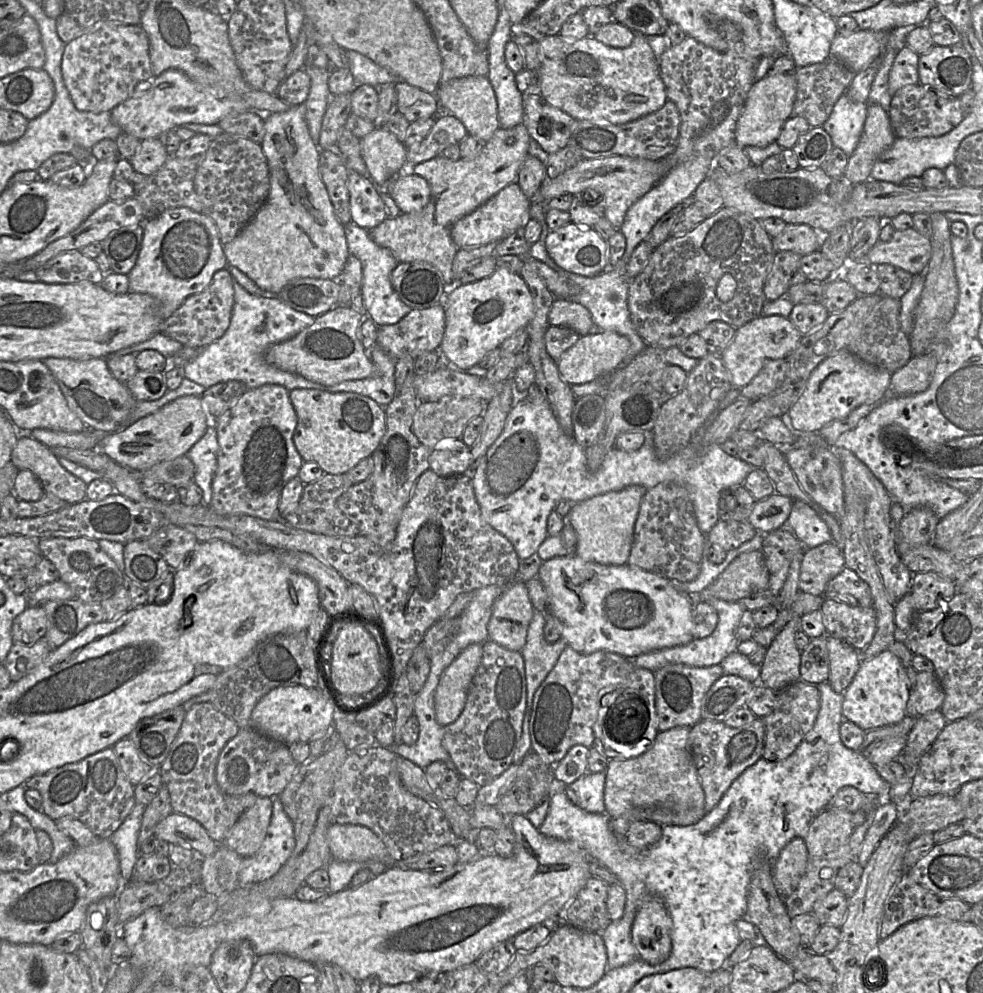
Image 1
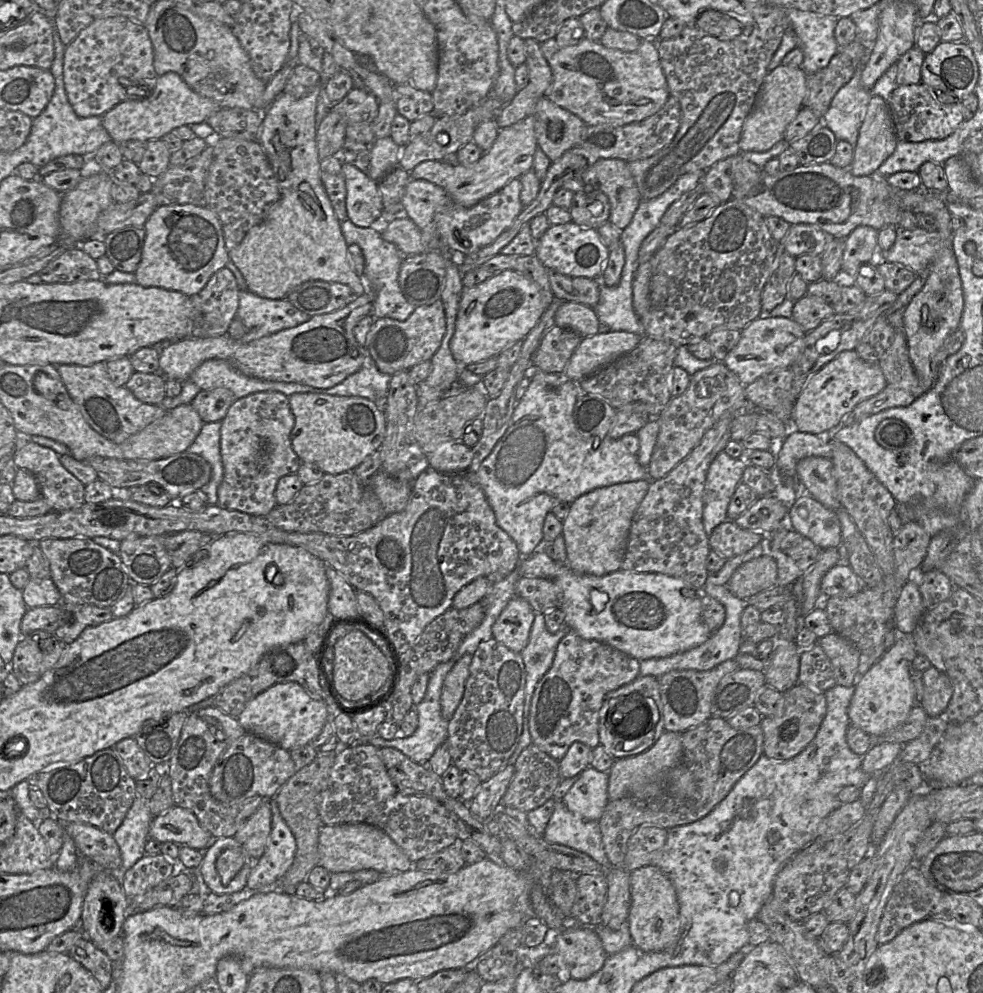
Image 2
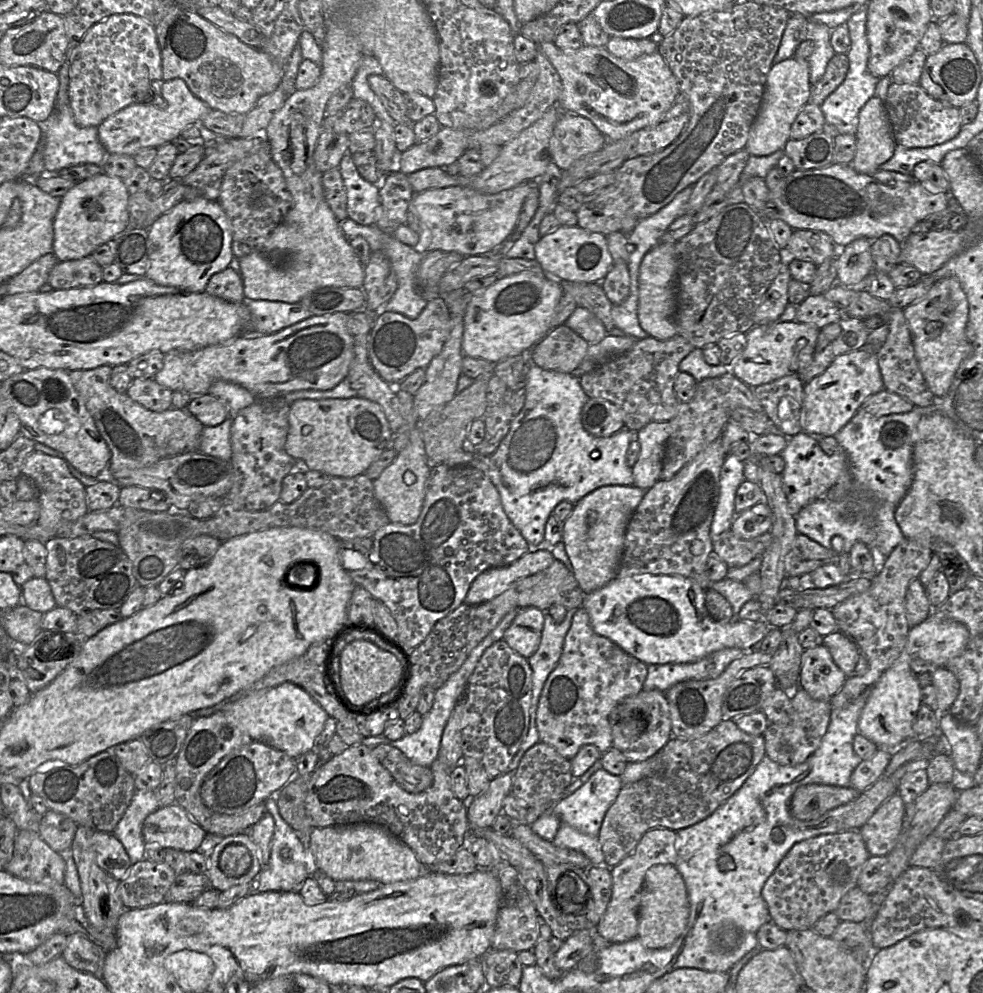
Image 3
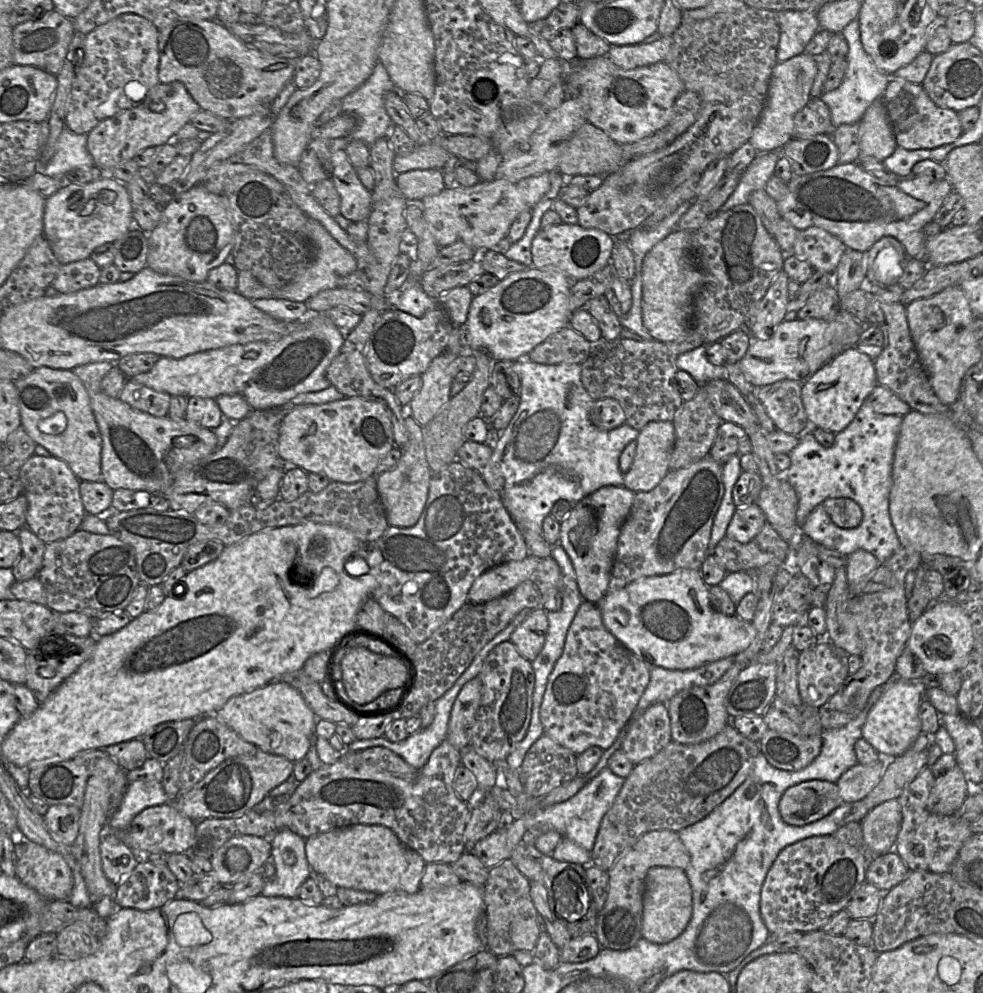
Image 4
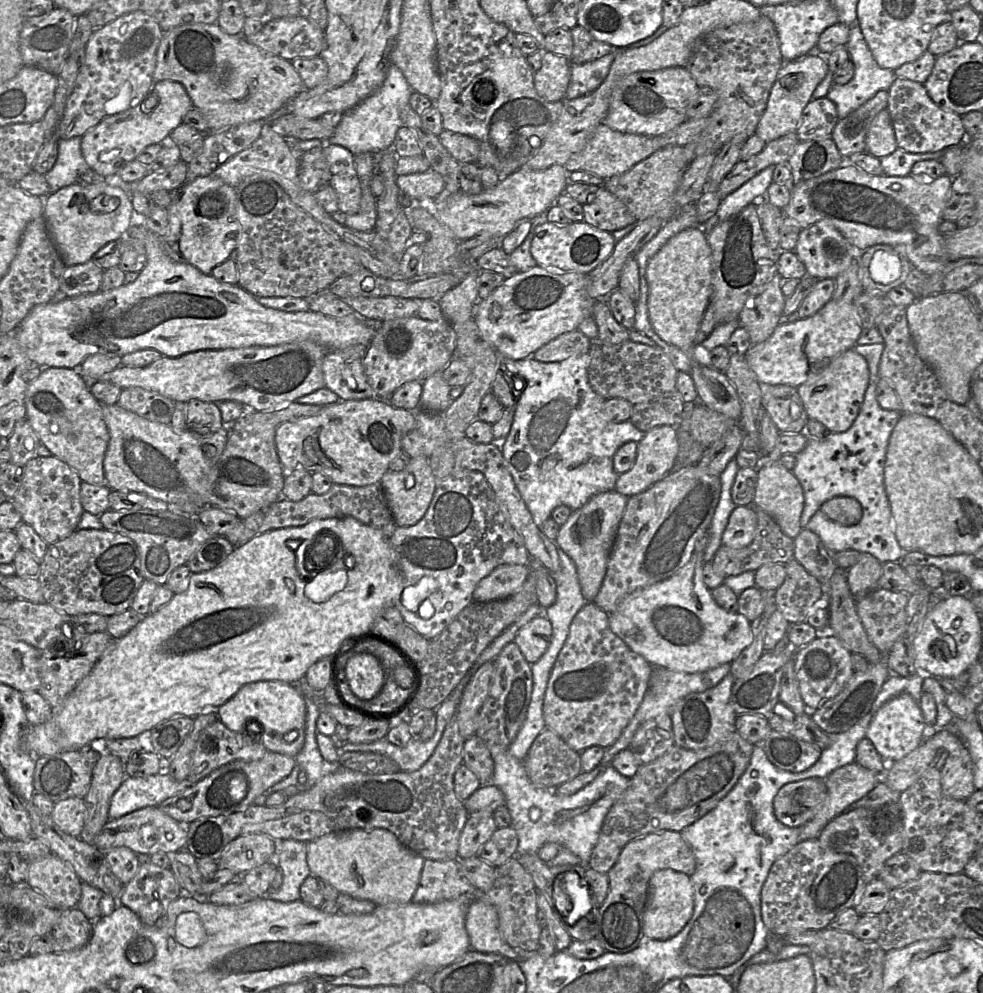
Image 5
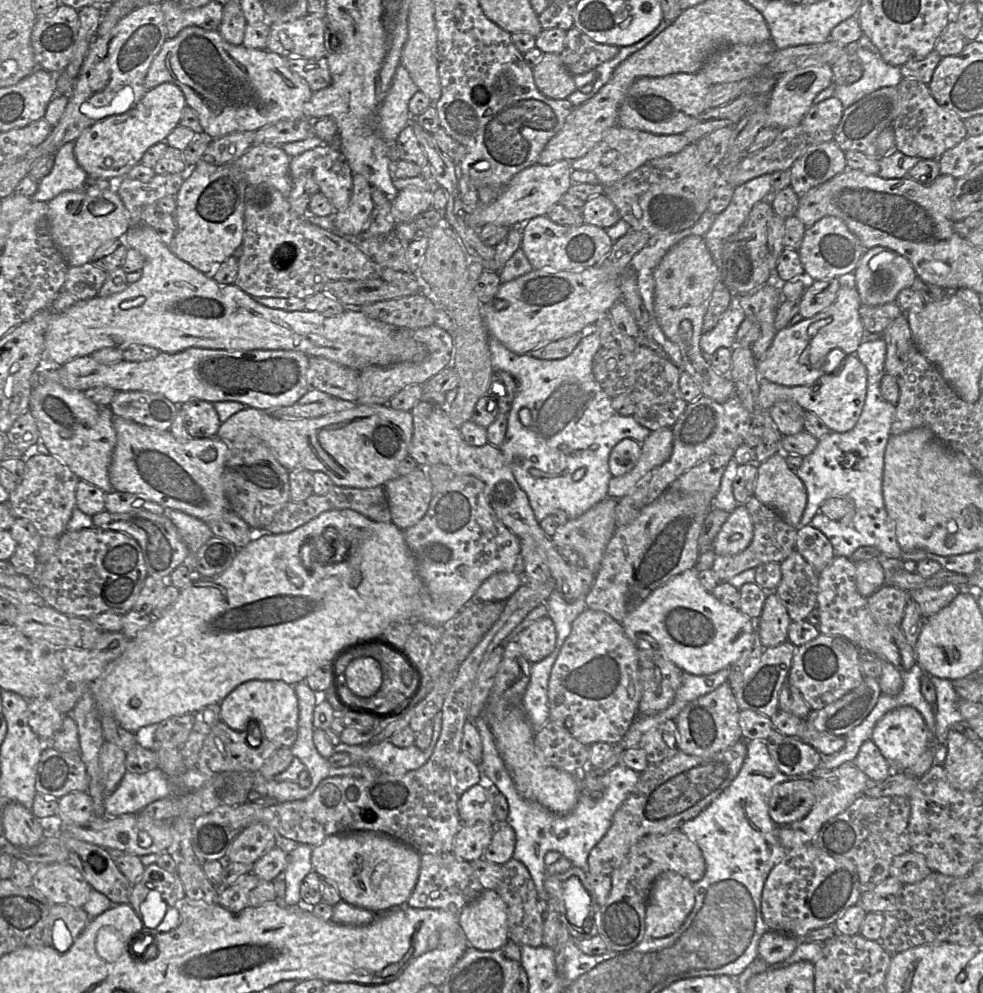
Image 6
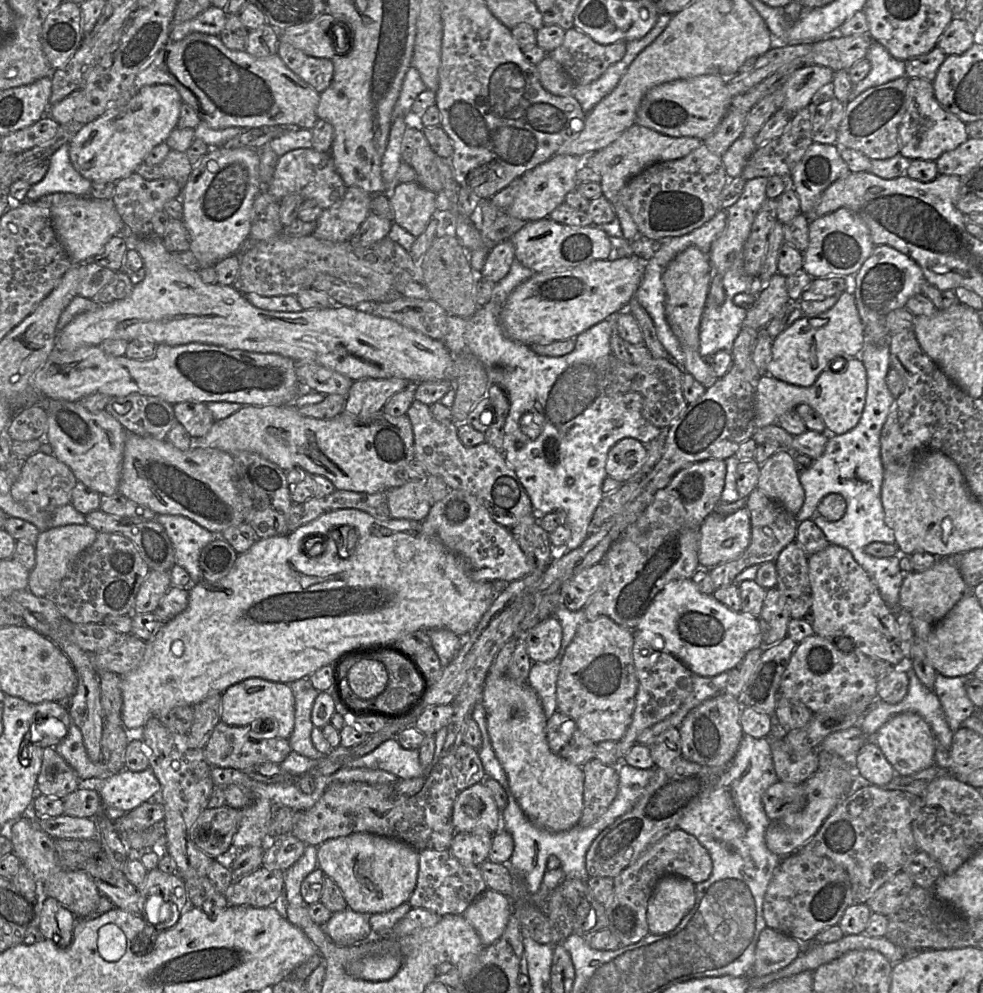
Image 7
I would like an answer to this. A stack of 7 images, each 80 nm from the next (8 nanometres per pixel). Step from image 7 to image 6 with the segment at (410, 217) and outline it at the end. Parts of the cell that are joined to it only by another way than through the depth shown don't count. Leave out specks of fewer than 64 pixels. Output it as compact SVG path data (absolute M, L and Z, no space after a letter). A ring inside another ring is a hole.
M416 187L399 190L391 202L391 213L397 223L412 223L415 218L432 207L433 191Z

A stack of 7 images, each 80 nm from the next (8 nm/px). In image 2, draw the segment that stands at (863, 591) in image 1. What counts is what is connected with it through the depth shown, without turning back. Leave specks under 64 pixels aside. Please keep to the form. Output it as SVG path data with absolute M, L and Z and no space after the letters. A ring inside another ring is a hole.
M840 562L832 567L821 581L823 599L834 596L853 596L863 587L857 575L845 562Z

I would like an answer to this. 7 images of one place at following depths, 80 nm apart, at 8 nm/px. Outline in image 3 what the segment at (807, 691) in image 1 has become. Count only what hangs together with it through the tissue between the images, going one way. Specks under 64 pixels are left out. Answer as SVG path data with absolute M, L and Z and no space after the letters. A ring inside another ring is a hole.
M799 687L789 694L793 707L791 721L787 725L769 723L764 733L765 753L774 762L783 766L796 766L804 763L820 746L830 722L829 701L813 699Z

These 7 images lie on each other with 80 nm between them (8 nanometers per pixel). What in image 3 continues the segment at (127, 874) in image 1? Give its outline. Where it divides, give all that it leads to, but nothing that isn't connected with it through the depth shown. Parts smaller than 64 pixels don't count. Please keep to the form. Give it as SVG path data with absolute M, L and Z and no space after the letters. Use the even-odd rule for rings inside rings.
M135 790L123 817L112 832L123 845L132 864L147 860L142 827L146 817L158 808L155 791Z

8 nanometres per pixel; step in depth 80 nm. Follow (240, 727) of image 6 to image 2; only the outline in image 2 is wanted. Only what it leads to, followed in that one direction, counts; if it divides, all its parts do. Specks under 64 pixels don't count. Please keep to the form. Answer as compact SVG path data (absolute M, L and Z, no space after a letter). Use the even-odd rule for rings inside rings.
M285 682L257 695L236 719L246 732L290 751L315 740L330 718L331 710L323 700L312 697L298 683Z

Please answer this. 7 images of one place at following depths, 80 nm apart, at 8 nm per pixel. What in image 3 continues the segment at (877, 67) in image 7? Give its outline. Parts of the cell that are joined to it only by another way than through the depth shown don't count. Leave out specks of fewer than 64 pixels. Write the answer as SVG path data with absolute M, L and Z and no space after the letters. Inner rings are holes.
M866 8L853 14L846 22L851 41L850 48L846 54L849 60L849 69L844 81L820 106L826 123L832 125L838 134L856 135L860 110L869 99L875 96L876 86L880 79L872 75L868 69L870 50L867 40L866 22Z

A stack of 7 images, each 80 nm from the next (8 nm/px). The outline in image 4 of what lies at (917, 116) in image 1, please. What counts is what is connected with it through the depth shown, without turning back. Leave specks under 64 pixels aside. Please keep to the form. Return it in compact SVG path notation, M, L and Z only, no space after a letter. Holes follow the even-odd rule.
M890 78L883 100L896 144L906 150L934 149L951 144L963 133L957 112L937 106L921 84Z

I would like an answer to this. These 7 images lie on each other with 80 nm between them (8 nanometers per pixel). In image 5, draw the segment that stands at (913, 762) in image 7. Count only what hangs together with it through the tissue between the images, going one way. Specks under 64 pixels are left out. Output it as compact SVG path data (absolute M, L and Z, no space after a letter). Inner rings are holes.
M902 693L884 704L873 717L866 738L869 739L882 758L888 763L898 761L917 749L927 735L920 704L908 693Z

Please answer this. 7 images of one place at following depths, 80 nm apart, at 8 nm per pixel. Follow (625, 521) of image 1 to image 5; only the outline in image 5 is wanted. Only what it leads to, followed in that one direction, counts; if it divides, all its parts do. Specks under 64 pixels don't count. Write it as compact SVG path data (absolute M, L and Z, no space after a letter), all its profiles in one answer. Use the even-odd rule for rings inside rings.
M616 490L599 493L581 508L573 510L567 521L559 527L554 542L574 562L581 591L587 602L593 602L601 588L627 502L628 497Z

